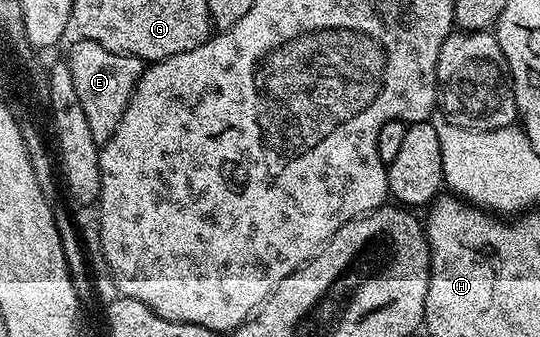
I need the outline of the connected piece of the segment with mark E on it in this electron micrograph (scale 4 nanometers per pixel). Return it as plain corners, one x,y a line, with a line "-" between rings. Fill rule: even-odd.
79,39
65,55
65,61
73,77
73,89
77,89
77,98
81,100
81,109
85,109
85,117
89,121
89,130
93,133
93,141
100,145
109,141
125,113
131,100
133,89
145,70
144,60
132,55
118,55
109,49
101,49
88,39

